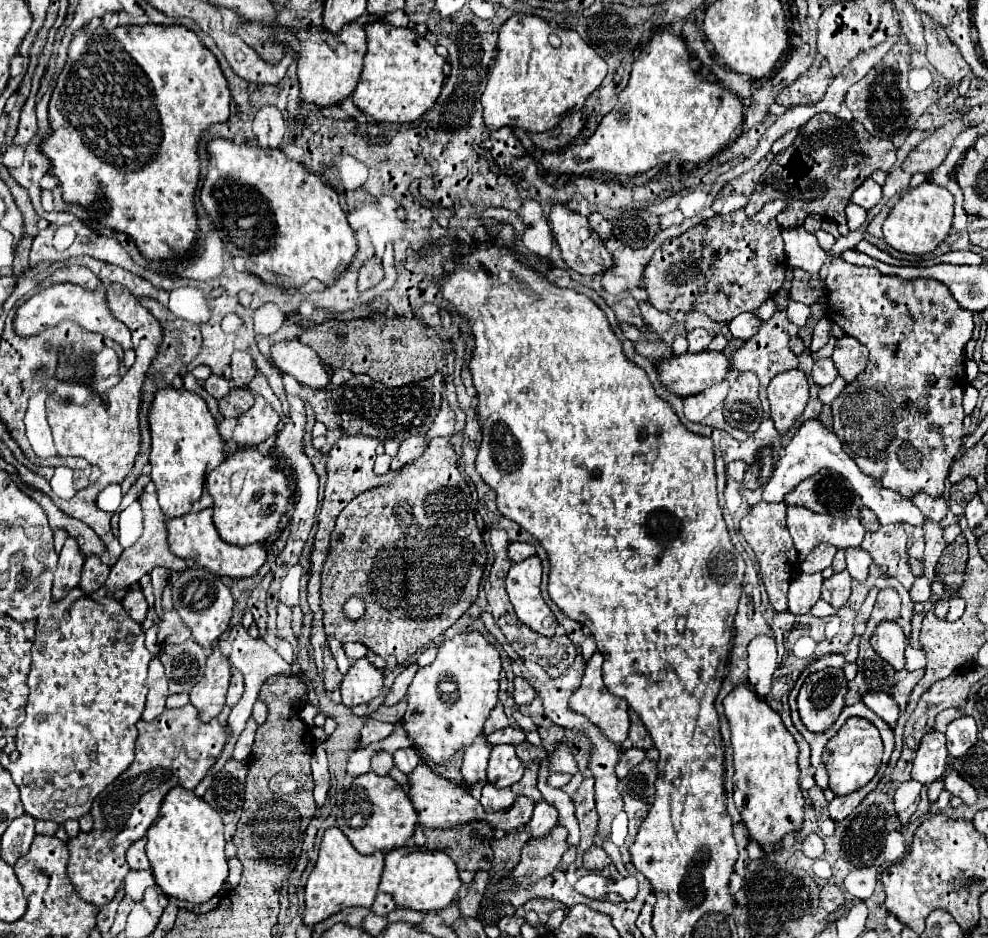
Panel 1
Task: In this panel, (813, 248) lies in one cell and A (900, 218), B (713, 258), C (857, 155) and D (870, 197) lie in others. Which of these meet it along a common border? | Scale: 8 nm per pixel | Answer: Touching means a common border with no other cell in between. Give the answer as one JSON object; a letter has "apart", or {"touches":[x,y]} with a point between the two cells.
{"A":"apart","B":{"touches":[783,248]},"C":{"touches":[792,227]},"D":"apart"}

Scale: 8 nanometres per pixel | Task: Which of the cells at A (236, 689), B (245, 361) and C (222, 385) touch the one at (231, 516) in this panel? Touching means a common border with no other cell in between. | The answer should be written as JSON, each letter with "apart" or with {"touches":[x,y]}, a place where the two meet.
{"A":"apart","B":"apart","C":"apart"}

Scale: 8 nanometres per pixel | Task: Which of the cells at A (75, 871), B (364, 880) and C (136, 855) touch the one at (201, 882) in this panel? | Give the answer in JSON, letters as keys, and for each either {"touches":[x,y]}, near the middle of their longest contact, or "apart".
{"A":{"touches":[162,801]},"B":"apart","C":{"touches":[146,853]}}

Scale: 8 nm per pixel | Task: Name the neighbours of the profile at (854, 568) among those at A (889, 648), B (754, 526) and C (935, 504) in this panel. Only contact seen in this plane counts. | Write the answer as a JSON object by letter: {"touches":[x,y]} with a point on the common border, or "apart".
{"A":"apart","B":"apart","C":"apart"}

